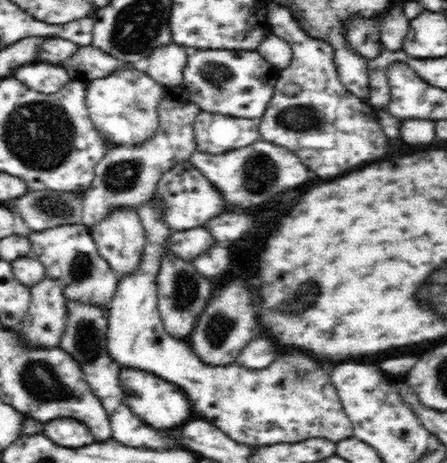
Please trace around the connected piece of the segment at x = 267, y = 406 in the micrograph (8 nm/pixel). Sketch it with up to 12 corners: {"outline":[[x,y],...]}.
{"outline":[[146,242],[107,309],[107,352],[178,385],[197,417],[256,447],[354,437],[329,375],[300,349],[265,369],[207,365],[171,337]]}

